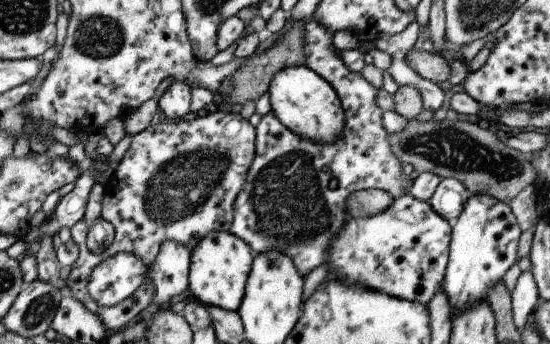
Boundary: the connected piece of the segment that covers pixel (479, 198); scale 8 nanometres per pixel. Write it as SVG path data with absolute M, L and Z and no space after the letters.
M489 193L470 195L456 226L451 229L452 242L443 282L454 318L462 310L487 300L496 282L500 282L504 274L516 264L521 231L510 205L492 198Z

